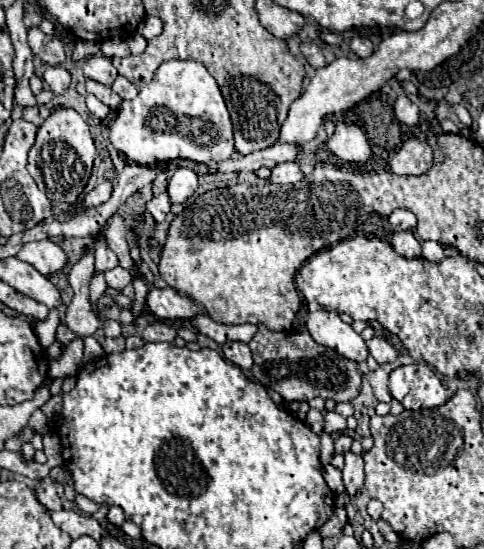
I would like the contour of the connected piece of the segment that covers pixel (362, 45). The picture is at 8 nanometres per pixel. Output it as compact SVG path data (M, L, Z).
M354 37L354 39L350 41L350 49L352 49L358 57L370 57L372 51L374 51L370 39L364 39L364 37Z

